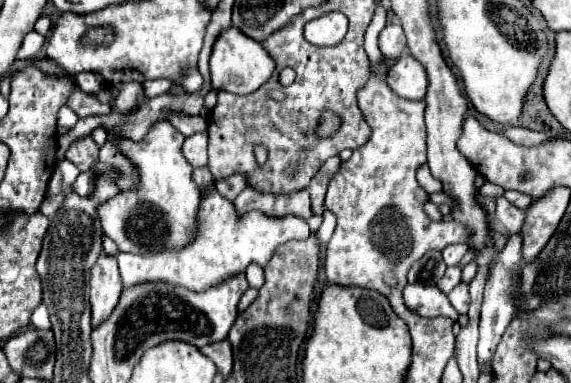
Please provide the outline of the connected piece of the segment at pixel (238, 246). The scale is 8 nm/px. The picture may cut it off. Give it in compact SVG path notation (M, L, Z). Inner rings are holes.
M207 168L195 170L193 178L199 188L209 186L209 194L199 202L199 220L201 228L193 244L183 248L181 252L159 252L149 256L137 256L137 254L117 254L119 262L119 274L125 286L135 286L137 282L173 282L173 286L185 286L187 290L201 292L209 290L213 286L219 286L221 282L241 274L247 270L249 264L259 264L261 268L271 260L277 246L289 242L289 240L305 240L311 236L311 230L305 220L301 218L269 218L261 212L249 212L243 218L237 218L237 212L233 208L233 202L225 200L215 190L215 180ZM199 236L207 236L213 242L219 242L221 246L199 246Z

